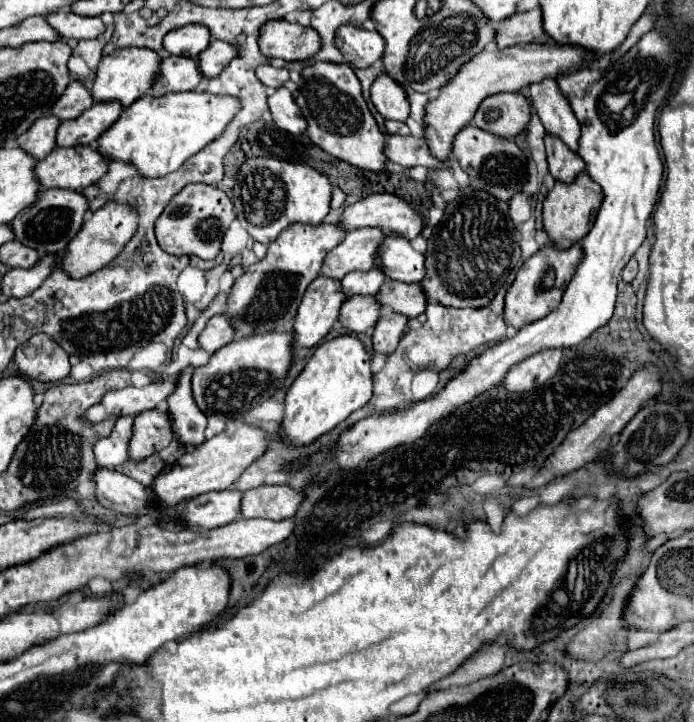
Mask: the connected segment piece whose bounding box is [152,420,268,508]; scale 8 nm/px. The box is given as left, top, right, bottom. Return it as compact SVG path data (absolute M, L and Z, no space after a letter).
M230 420L228 428L222 434L206 440L196 450L186 450L186 454L182 458L178 458L174 464L168 464L154 480L152 490L160 498L160 502L168 508L174 508L178 502L182 502L186 498L194 498L204 492L226 490L238 480L238 476L256 458L260 458L264 454L266 442L268 442L268 436L264 430L250 426L250 424L238 424L238 422Z

